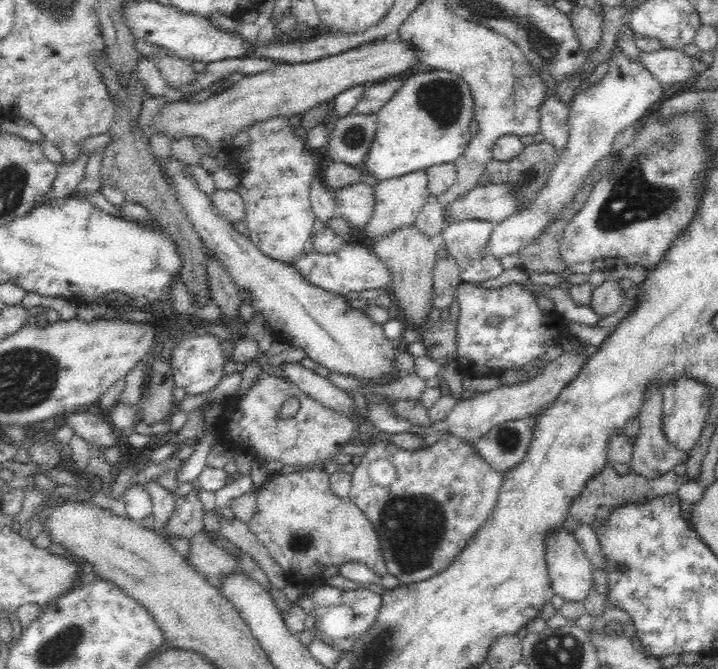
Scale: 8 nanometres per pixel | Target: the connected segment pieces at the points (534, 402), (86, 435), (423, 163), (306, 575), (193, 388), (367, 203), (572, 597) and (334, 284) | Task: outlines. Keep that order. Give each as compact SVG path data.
M576 350L572 354L563 353L556 360L549 362L540 374L527 382L497 387L486 392L476 392L474 398L459 399L445 418L449 433L473 446L481 436L501 422L528 418L534 411L550 406L556 396L564 390L564 386L568 386L572 379L578 376L586 360L586 355L581 350Z
M72 412L64 415L60 421L72 428L74 434L81 436L90 447L105 449L118 445L114 428L110 426L104 413Z
M432 70L408 76L390 97L390 100L377 112L377 133L368 150L361 170L373 175L378 182L401 177L429 166L455 162L466 150L472 138L470 122L474 118L474 99L468 83L448 70Z
M320 469L269 477L257 491L254 514L247 520L250 532L299 587L320 576L326 567L340 567L346 562L364 564L384 576L386 561L374 525L348 496L338 497L328 486L329 476Z
M210 332L204 336L189 335L186 340L176 345L170 356L175 386L184 388L186 395L198 396L210 392L225 376L225 354L226 351L221 348L221 340Z
M358 181L334 191L337 214L350 226L364 227L372 218L375 199L374 187Z
M564 527L559 529L552 529L545 536L545 561L547 564L547 571L550 577L551 587L554 594L559 594L566 601L585 601L586 595L589 590L594 588L592 586L592 564L589 558L586 556L584 549L578 544L578 541L574 538L574 535Z
M346 243L340 251L332 254L321 254L320 252L308 252L298 255L291 264L300 275L312 285L318 286L331 293L346 295L348 292L370 289L390 290L390 271L388 267L377 258L374 252L358 246L358 244Z

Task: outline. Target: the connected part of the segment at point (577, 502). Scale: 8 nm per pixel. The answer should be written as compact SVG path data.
M608 462L599 470L597 475L584 486L581 495L576 495L569 504L569 516L573 516L578 523L586 523L594 528L598 523L605 521L612 509L624 503L633 503L634 501L645 501L660 497L663 494L676 493L677 490L686 482L700 482L702 474L696 480L690 480L685 476L678 476L673 470L662 474L660 478L645 478L633 470L626 476L621 476L614 469L614 462Z

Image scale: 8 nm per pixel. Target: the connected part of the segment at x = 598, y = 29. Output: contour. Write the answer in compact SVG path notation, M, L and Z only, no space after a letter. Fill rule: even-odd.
M573 6L569 15L582 50L595 50L602 40L603 16L588 6Z

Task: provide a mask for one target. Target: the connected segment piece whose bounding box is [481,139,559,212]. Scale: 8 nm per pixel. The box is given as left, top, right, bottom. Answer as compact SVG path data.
M542 139L531 143L518 153L518 156L512 157L507 161L490 159L482 171L481 176L487 178L492 184L505 184L509 186L518 197L518 212L531 206L533 199L538 197L540 190L546 186L554 166L558 164L559 153L552 144Z

